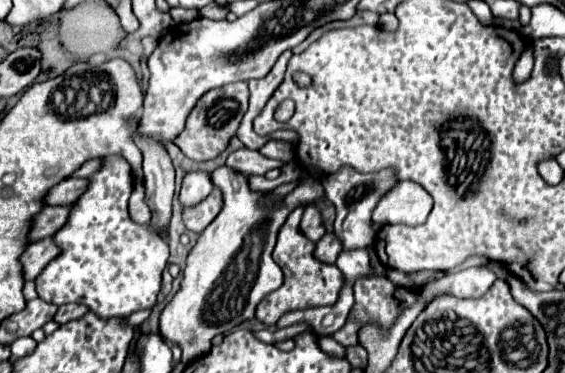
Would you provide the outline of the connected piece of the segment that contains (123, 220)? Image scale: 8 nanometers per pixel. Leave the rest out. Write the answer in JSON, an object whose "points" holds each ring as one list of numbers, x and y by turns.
{"points":[[122,155,102,157,102,169,90,177,86,193,72,205,66,225,54,233,60,255,36,279,38,297,46,303,84,303,98,317,128,317,156,305,168,243,150,225,132,221,128,199,134,191,132,167]]}

